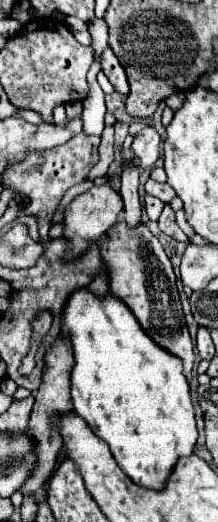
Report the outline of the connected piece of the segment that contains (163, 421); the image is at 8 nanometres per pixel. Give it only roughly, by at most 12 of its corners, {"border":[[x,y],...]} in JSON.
{"border":[[71,294],[75,414],[137,486],[197,444],[179,358],[113,294]]}

